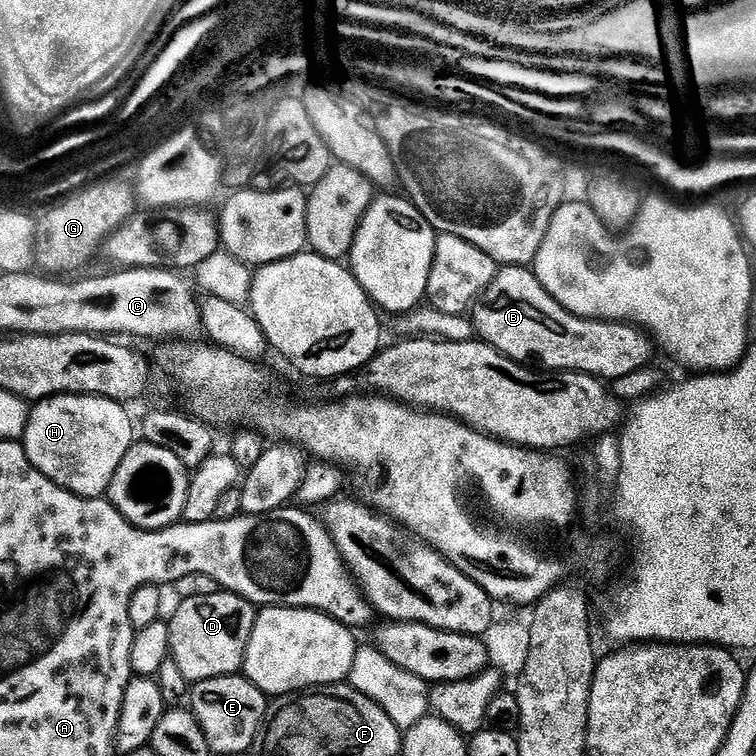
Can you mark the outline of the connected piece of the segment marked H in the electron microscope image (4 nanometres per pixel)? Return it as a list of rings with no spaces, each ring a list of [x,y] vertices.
[[[51,396],[49,400],[41,400],[28,413],[28,425],[24,431],[24,439],[22,441],[26,454],[30,458],[30,462],[39,470],[46,478],[50,478],[59,488],[65,488],[68,492],[74,493],[76,496],[82,496],[86,500],[95,500],[103,497],[107,493],[109,486],[112,485],[114,474],[118,470],[118,466],[122,466],[122,458],[126,458],[128,451],[132,449],[134,443],[134,424],[132,428],[132,420],[128,417],[128,412],[123,403],[115,400],[107,400],[105,396]]]

